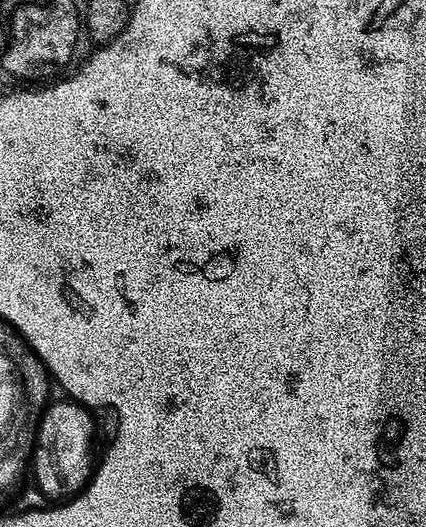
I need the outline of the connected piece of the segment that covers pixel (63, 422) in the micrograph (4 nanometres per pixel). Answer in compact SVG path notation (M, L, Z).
M67 398L54 403L48 403L37 426L35 443L35 460L37 458L37 486L45 494L70 493L69 486L77 482L77 478L87 480L92 477L95 469L95 454L93 458L93 418L92 414L82 404Z

